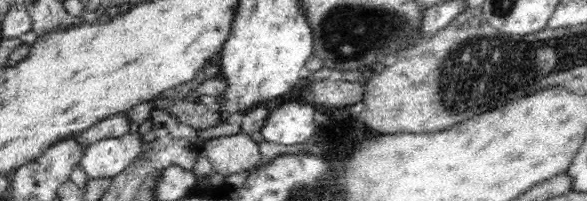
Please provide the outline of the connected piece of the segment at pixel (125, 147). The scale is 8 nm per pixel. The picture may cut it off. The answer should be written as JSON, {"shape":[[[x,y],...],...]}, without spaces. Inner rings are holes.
{"shape":[[[125,134],[119,138],[104,138],[85,147],[81,168],[89,178],[113,178],[123,172],[140,153],[141,137]]]}

